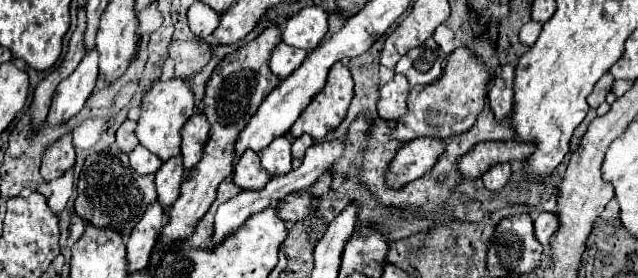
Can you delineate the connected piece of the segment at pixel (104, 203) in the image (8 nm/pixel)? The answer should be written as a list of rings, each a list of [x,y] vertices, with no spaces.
[[[124,121],[116,131],[116,145],[118,149],[106,149],[106,151],[92,151],[78,175],[78,197],[74,201],[74,211],[80,219],[94,227],[106,227],[114,229],[120,235],[128,237],[130,231],[136,227],[140,217],[144,215],[146,207],[156,201],[156,187],[154,187],[154,175],[138,177],[136,171],[132,171],[128,163],[128,155],[136,145],[138,139],[134,135],[136,123]]]

